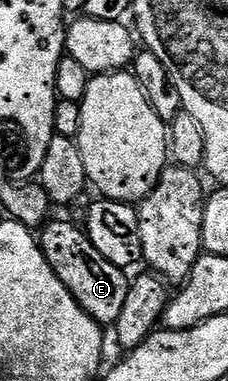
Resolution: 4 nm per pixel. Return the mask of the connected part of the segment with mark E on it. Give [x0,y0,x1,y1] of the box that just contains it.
[37,220,131,327]

